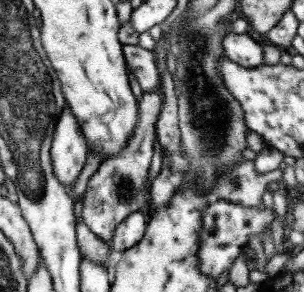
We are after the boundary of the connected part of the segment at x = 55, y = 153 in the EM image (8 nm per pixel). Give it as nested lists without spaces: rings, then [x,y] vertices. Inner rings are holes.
[[[69,106],[55,125],[50,155],[53,159],[53,175],[57,175],[63,187],[71,190],[85,167],[89,151],[87,139]]]

